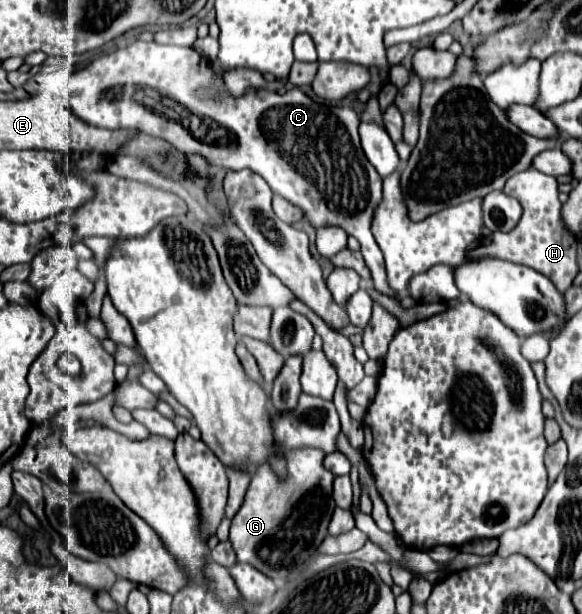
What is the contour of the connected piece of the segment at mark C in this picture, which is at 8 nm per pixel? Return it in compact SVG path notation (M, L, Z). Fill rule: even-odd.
M133 42L131 46L101 56L89 66L75 70L72 74L68 75L64 68L63 73L59 70L57 75L41 72L28 83L32 83L35 87L33 95L28 98L57 96L65 100L73 108L73 112L91 126L109 128L109 130L137 128L145 134L159 136L171 142L181 152L199 154L213 166L221 166L227 170L243 170L243 168L253 170L255 174L263 176L263 180L271 186L275 194L281 194L283 198L299 206L305 212L305 218L315 228L339 226L347 234L355 236L363 246L363 258L367 262L367 268L371 270L375 290L391 294L391 288L387 286L383 254L371 234L373 212L381 200L381 178L379 174L375 174L373 166L369 164L369 160L361 150L359 134L357 134L359 116L353 108L317 104L309 96L305 96L299 88L287 90L285 94L277 94L271 90L247 90L247 94L239 98L231 98L231 94L225 92L225 84L219 78L219 74L215 74L211 62L205 56L201 56L197 50L183 48L183 46L165 46L155 42ZM199 88L217 88L221 90L221 98L199 100L195 94ZM163 98L181 104L185 108L183 116L173 118L173 110L163 112L161 108Z

